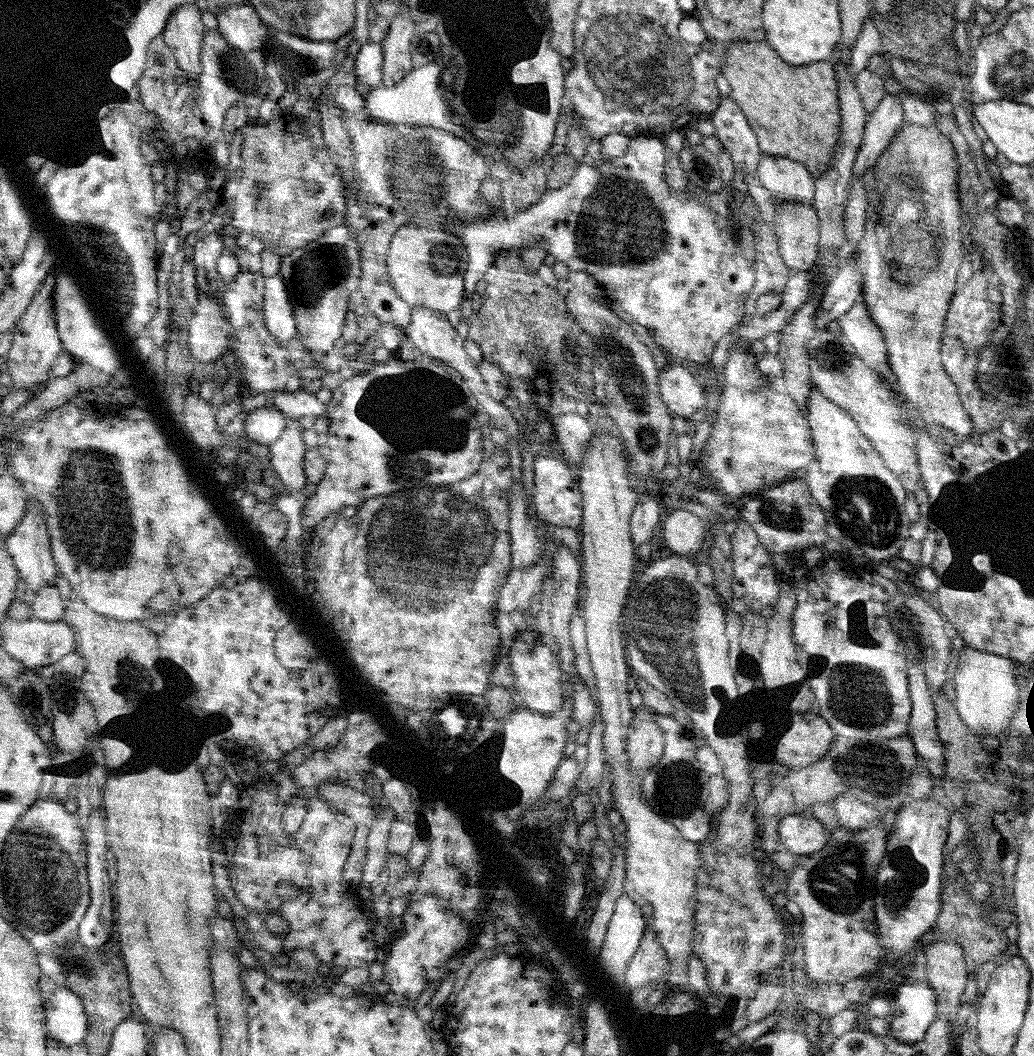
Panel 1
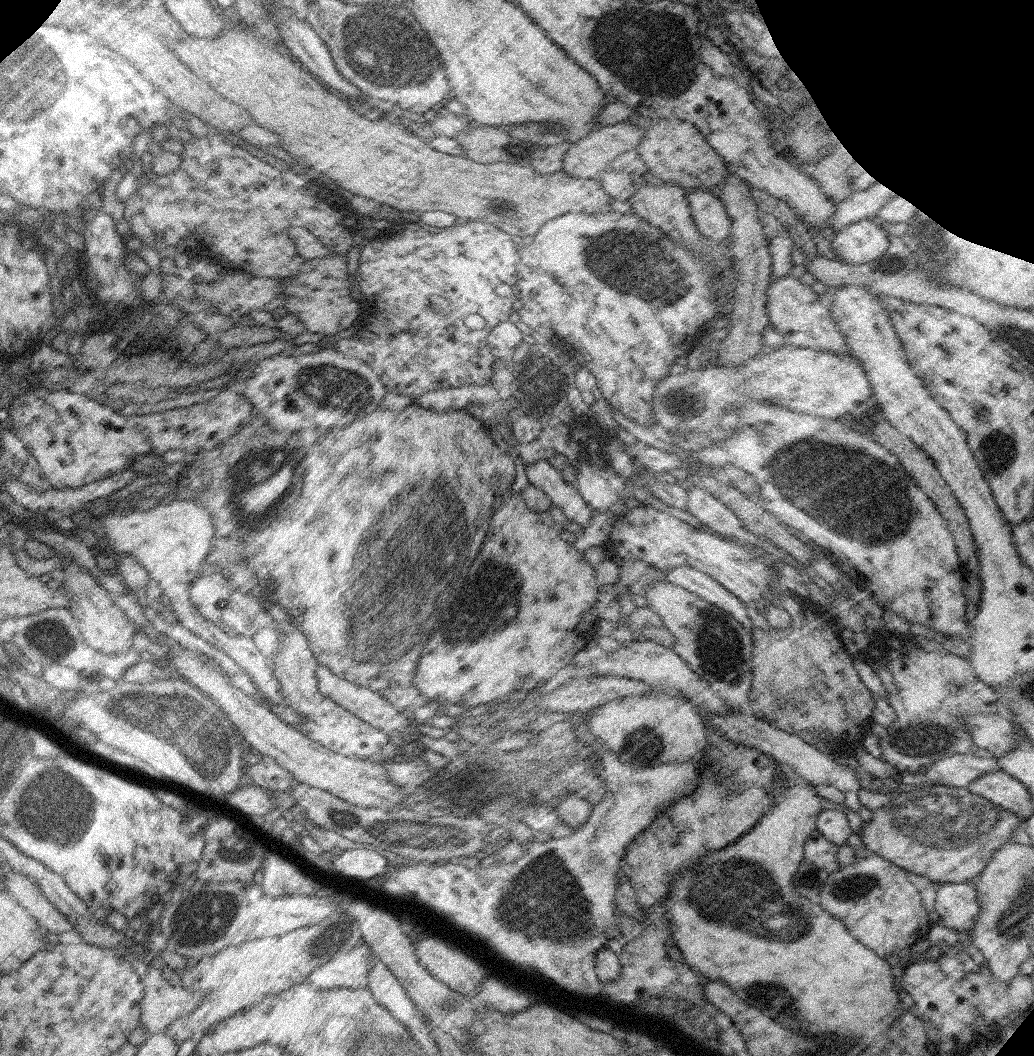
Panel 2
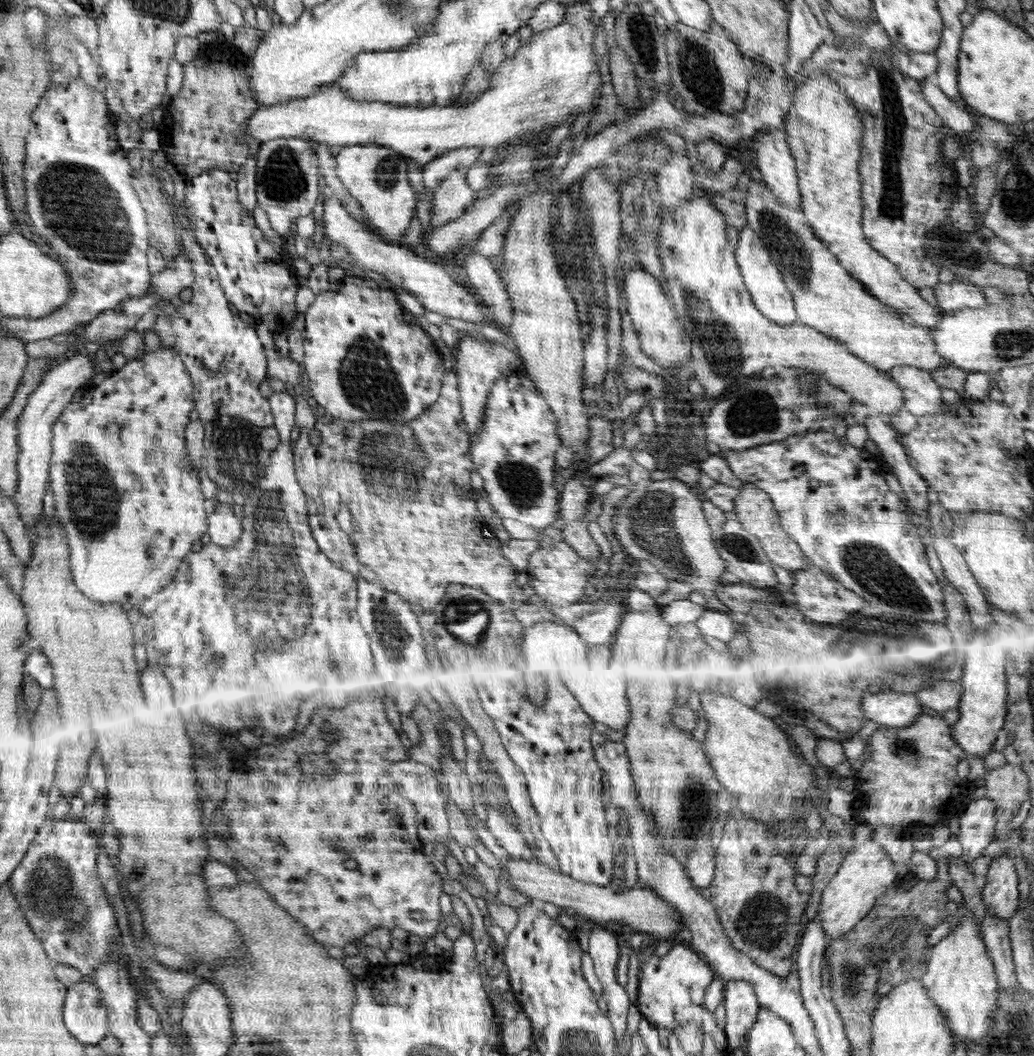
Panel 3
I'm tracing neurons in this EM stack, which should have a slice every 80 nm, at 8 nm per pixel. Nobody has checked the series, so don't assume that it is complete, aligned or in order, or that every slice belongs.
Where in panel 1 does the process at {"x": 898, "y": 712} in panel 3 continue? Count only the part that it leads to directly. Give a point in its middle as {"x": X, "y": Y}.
{"x": 805, "y": 836}

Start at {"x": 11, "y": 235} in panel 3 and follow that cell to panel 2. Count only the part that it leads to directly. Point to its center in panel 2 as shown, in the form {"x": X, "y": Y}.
{"x": 821, "y": 384}

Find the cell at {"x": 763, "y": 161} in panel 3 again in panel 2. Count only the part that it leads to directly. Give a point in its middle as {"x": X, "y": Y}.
{"x": 352, "y": 968}

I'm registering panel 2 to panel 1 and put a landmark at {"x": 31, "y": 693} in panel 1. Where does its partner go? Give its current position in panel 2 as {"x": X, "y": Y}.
{"x": 552, "y": 129}

